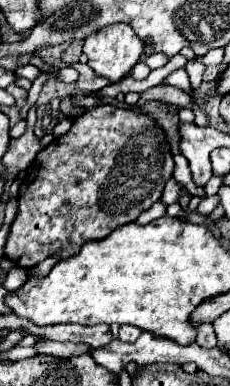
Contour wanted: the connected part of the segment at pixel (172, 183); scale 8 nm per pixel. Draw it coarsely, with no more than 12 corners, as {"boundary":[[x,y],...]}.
{"boundary":[[175,178],[167,182],[161,200],[179,202],[181,192],[187,192]]}

